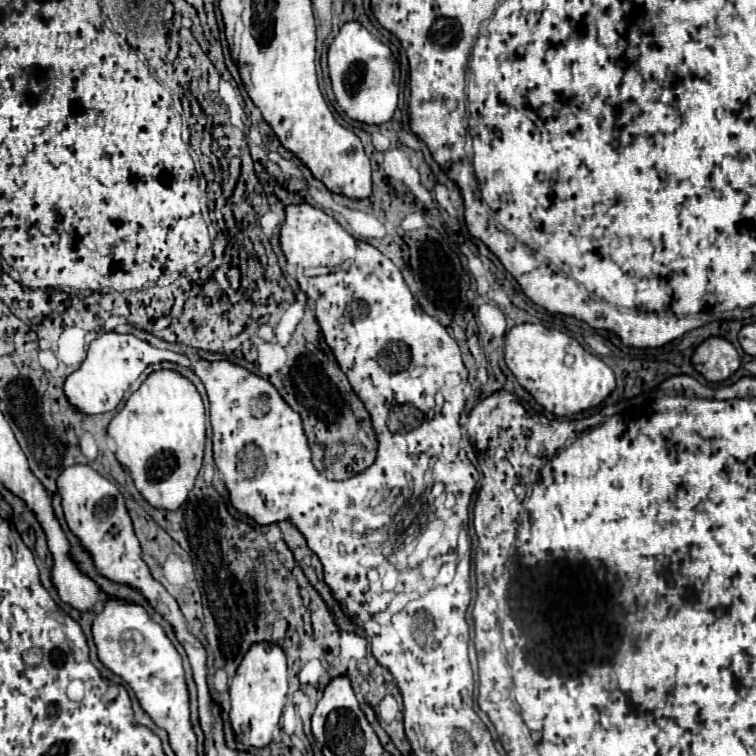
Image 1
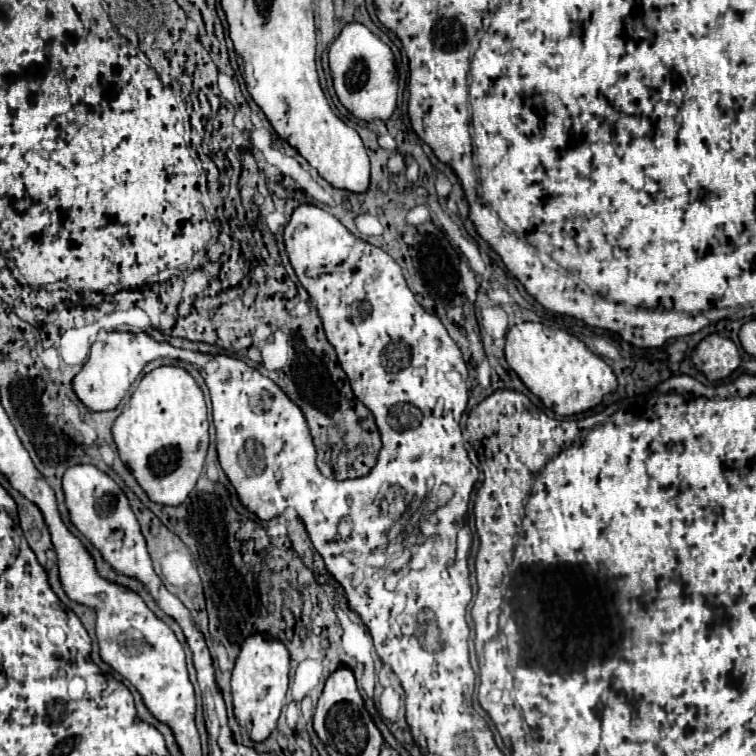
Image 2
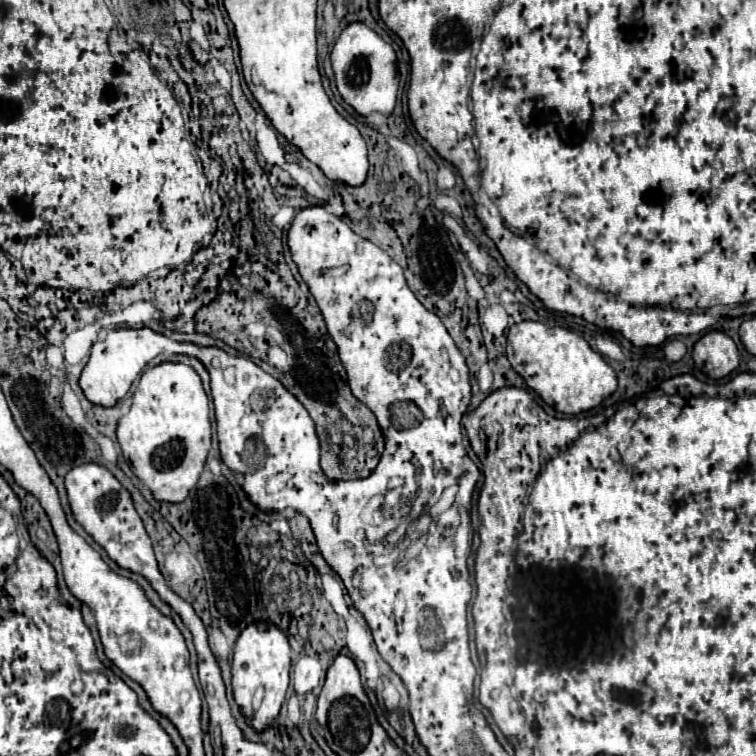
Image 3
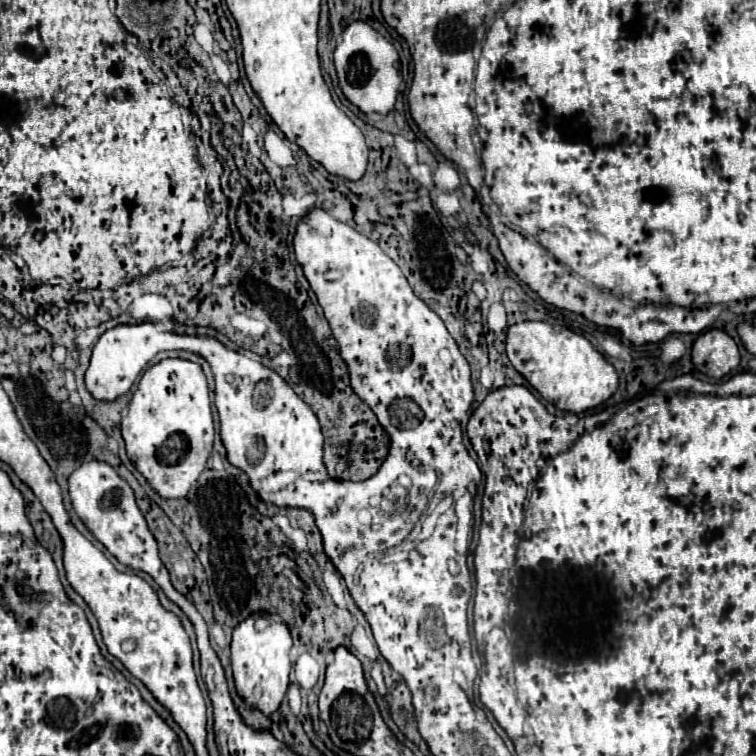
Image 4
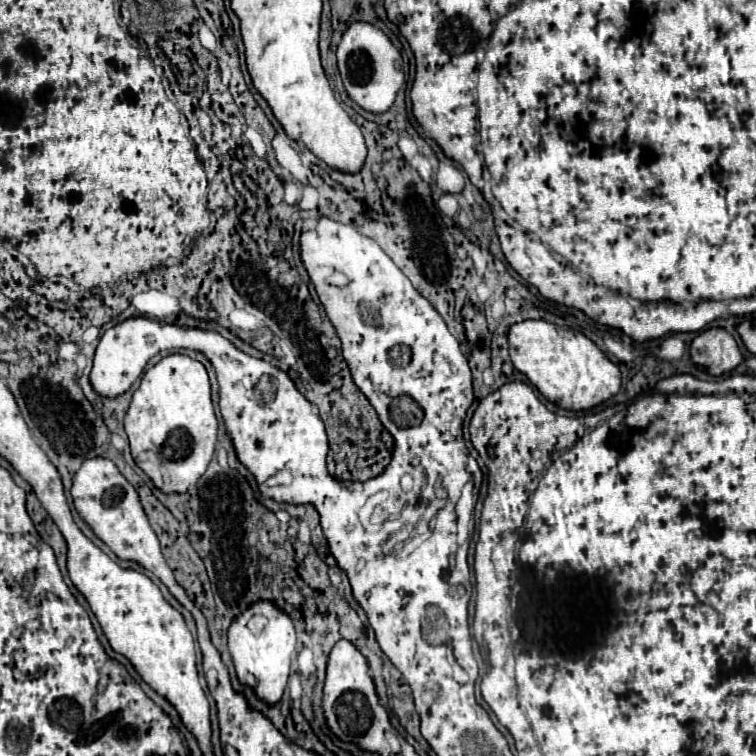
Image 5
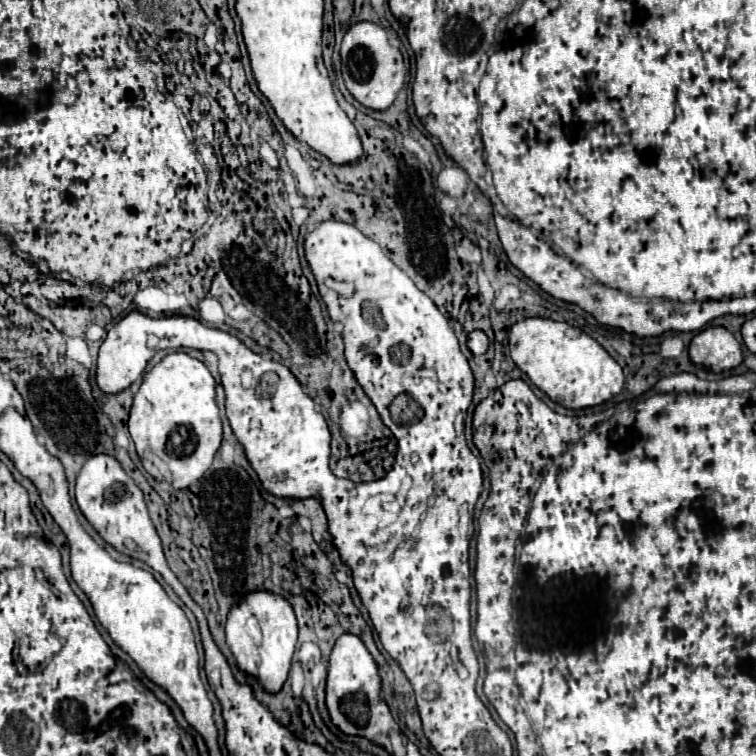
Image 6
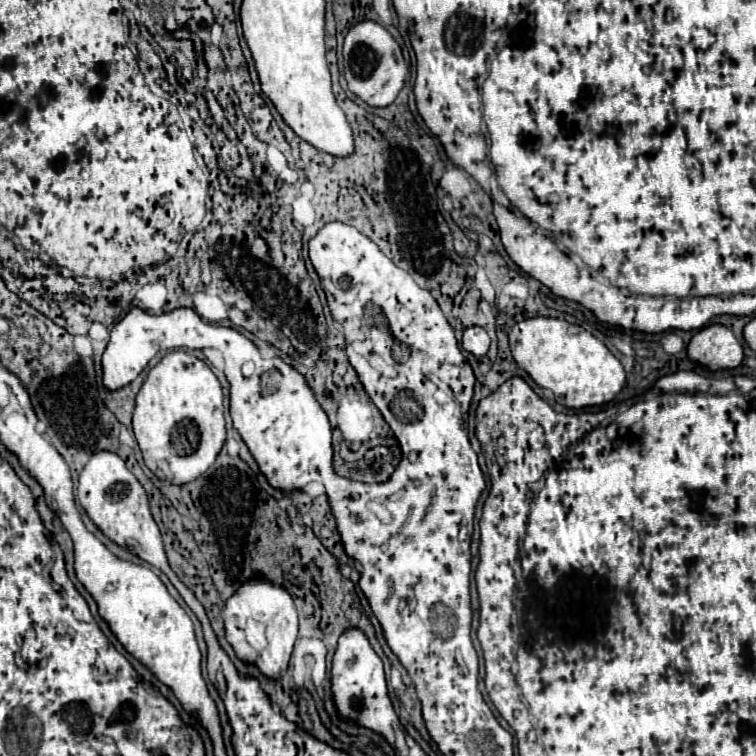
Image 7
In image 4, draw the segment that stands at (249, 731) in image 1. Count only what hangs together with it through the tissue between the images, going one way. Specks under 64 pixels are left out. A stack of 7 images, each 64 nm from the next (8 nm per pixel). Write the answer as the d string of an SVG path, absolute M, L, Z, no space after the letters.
M252 612L232 632L230 660L232 660L236 690L248 704L260 708L264 714L272 714L278 710L290 684L288 682L288 674L292 668L290 648L292 648L290 628L278 616L268 612Z

